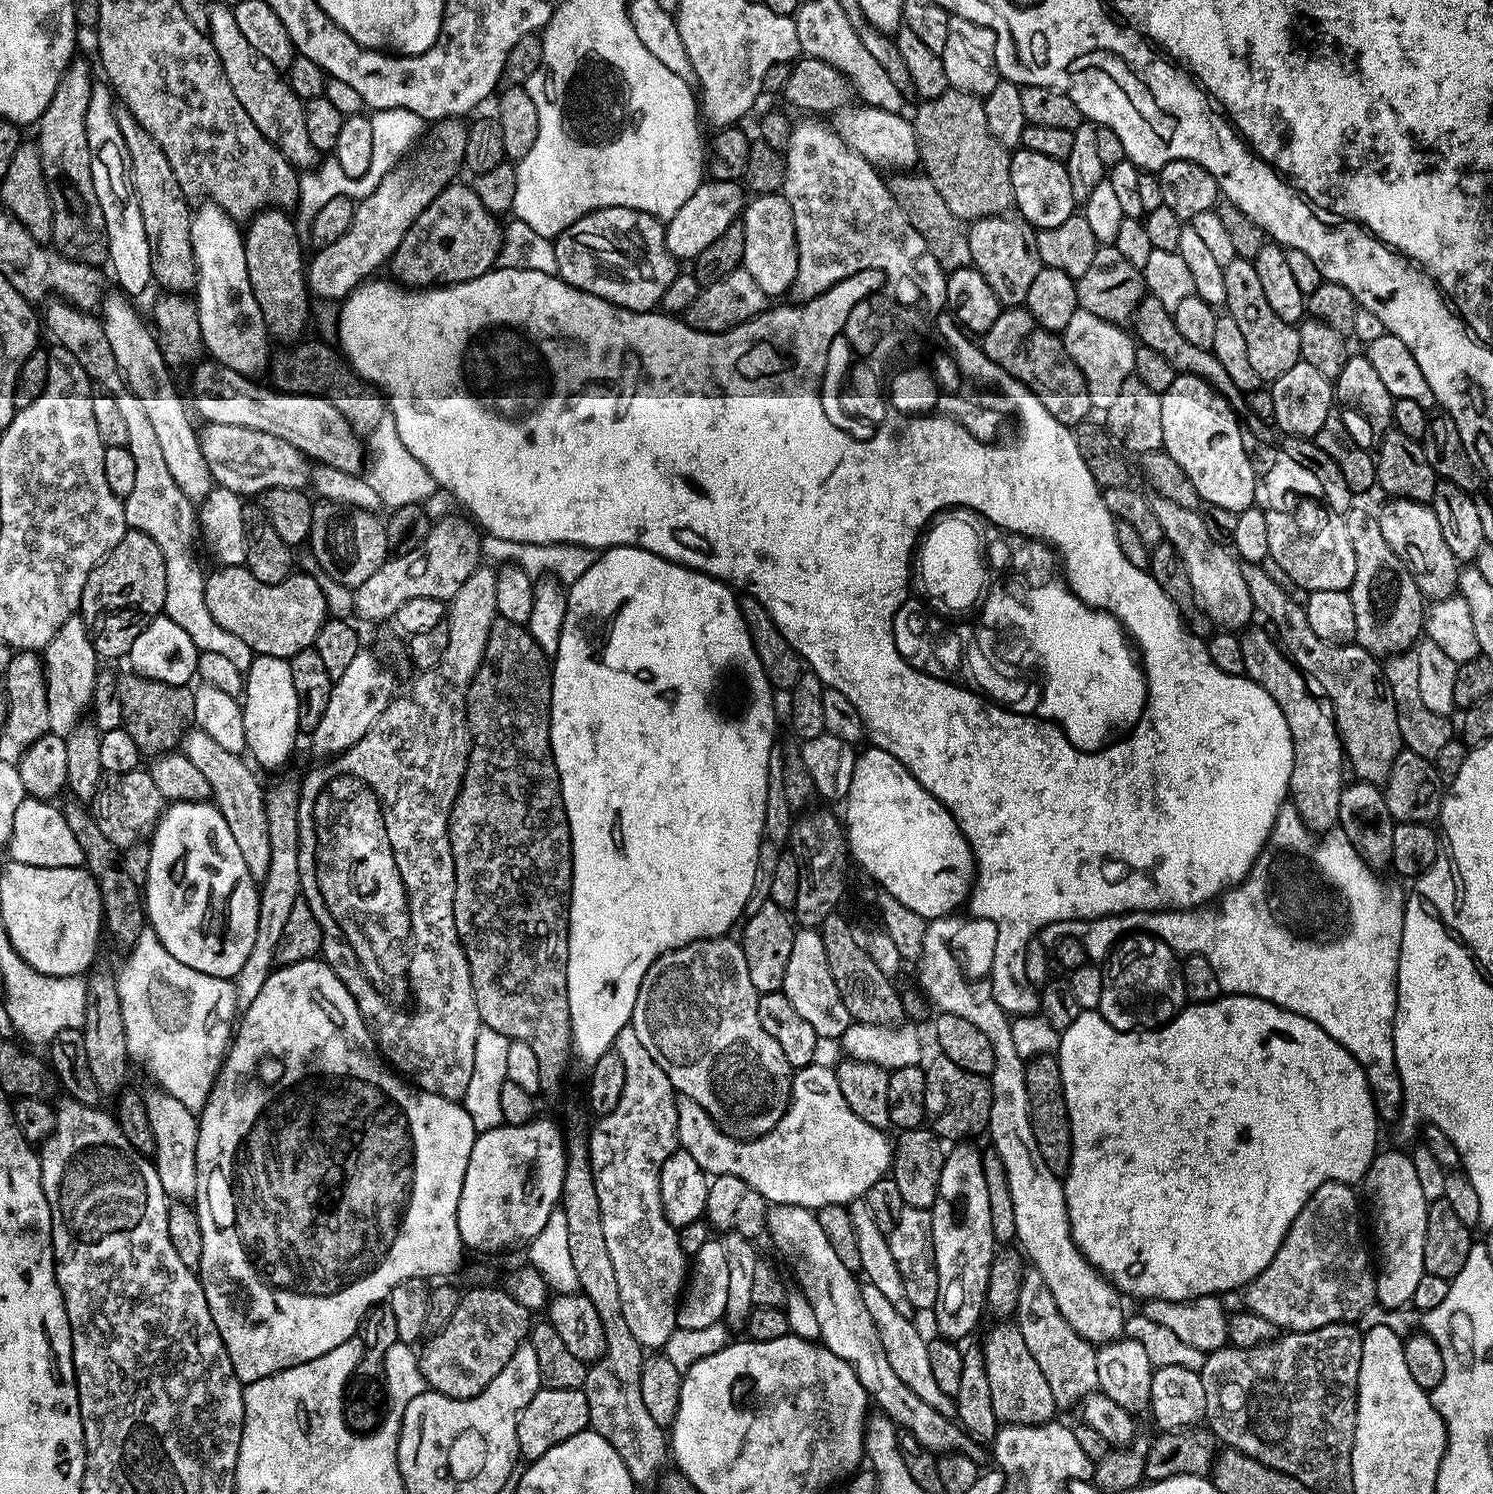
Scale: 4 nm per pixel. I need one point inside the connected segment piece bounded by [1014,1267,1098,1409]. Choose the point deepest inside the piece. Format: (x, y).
(1069, 1362)

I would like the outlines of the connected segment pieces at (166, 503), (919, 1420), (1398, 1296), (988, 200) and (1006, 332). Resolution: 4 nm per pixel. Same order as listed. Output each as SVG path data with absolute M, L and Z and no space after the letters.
M141 423L141 428L133 427L128 434L126 447L130 454L134 454L134 490L130 490L128 496L123 497L124 517L128 523L129 529L145 532L158 542L158 550L162 550L162 558L166 562L166 598L164 599L163 615L169 616L196 644L197 649L205 652L223 652L226 646L224 644L233 643L234 637L218 622L214 622L214 614L206 610L206 594L204 593L204 581L206 572L200 569L200 564L196 561L196 556L191 552L192 539L198 536L198 512L194 507L193 501L178 490L178 486L171 476L170 470L166 467L166 458L162 458L162 446L158 446L158 438L154 435L154 426L148 423Z
M773 1204L768 1210L766 1232L767 1235L772 1235L773 1242L786 1255L800 1260L797 1262L796 1268L800 1271L800 1284L804 1287L802 1296L804 1300L810 1302L810 1311L817 1315L819 1339L829 1352L833 1352L839 1360L843 1360L854 1370L858 1382L868 1392L871 1403L875 1407L877 1404L880 1407L877 1409L883 1415L890 1417L899 1427L908 1430L926 1451L933 1454L963 1454L977 1462L983 1461L983 1456L986 1456L985 1449L976 1441L971 1440L951 1415L934 1410L934 1406L930 1406L930 1402L922 1402L922 1398L918 1398L918 1394L911 1392L906 1386L906 1382L902 1382L902 1378L898 1378L898 1374L894 1374L894 1369L891 1368L890 1362L886 1358L886 1350L882 1346L878 1326L870 1318L870 1310L866 1310L860 1297L861 1281L846 1266L842 1266L837 1252L830 1246L830 1241L827 1240L826 1233L823 1232L822 1226L818 1226L816 1212L811 1208L803 1208L794 1204Z
M1381 1151L1377 1154L1372 1159L1372 1165L1368 1167L1367 1184L1368 1200L1372 1203L1372 1216L1376 1219L1376 1244L1380 1247L1380 1268L1378 1264L1378 1271L1375 1273L1376 1300L1387 1308L1404 1308L1411 1301L1414 1290L1418 1287L1418 1278L1422 1278L1425 1274L1426 1218L1430 1202L1422 1194L1418 1173L1415 1172L1414 1162L1407 1151Z
M949 90L938 98L923 101L921 108L914 115L916 145L920 151L919 163L923 175L934 182L938 194L942 194L942 202L950 206L950 214L959 220L971 222L980 219L982 214L1004 214L1013 207L1012 183L1010 182L1010 152L990 134L990 126L986 126L986 110L984 101L979 96L971 96L969 92Z
M1005 307L998 318L994 318L994 326L983 333L982 340L986 358L1002 366L1002 370L1013 376L1018 384L1025 384L1036 395L1038 402L1042 402L1042 406L1058 418L1058 422L1075 426L1085 423L1091 417L1088 415L1093 415L1092 396L1082 370L1078 370L1065 350L1063 339L1057 333L1041 328L1027 307Z

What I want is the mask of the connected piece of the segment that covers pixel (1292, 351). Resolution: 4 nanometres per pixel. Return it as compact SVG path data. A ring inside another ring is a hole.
M1232 260L1224 265L1224 277L1226 278L1226 312L1238 322L1246 341L1250 362L1258 373L1262 382L1277 380L1290 366L1301 363L1300 347L1298 346L1299 327L1294 324L1282 322L1278 314L1266 302L1266 293L1262 285L1258 283L1258 270L1251 260Z

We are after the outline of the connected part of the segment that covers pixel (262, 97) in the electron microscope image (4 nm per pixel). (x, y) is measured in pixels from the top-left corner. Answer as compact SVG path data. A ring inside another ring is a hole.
M216 2L209 8L207 35L222 62L224 73L238 102L242 102L246 114L250 114L250 122L254 122L261 134L273 141L293 165L301 166L300 164L306 163L314 156L314 149L306 134L304 101L294 94L287 79L282 78L281 69L262 58L262 54L258 54L252 49L250 42L242 38L242 30L238 30L238 22L234 22L234 14L229 5Z

